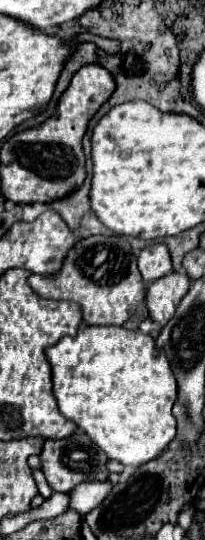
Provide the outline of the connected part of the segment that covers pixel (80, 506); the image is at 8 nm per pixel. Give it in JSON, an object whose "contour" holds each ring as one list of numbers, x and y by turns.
{"contour":[[86,480,86,482,80,482,76,488,72,488,68,492,70,508,74,508,80,514,88,514,90,510,94,510,96,506,100,506,106,500,110,490,112,490,110,480]]}

